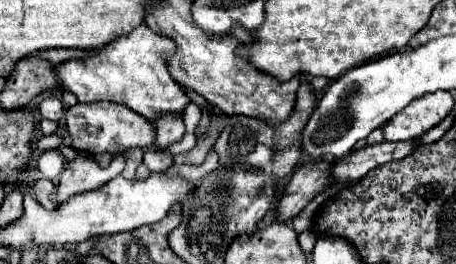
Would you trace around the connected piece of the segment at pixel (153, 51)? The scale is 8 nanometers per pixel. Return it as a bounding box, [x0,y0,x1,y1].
[55,23,189,119]

